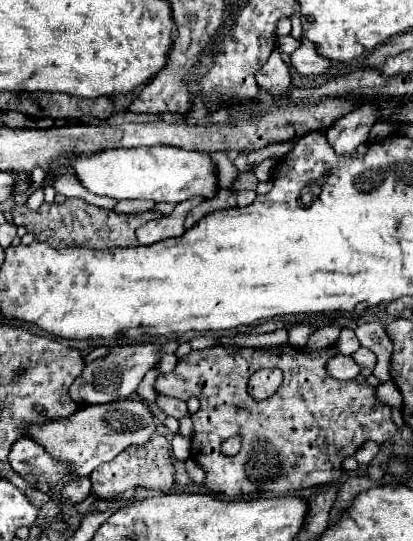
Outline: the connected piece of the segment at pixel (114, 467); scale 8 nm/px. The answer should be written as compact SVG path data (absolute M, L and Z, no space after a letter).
M155 433L143 447L129 447L121 451L111 463L103 463L91 473L91 483L93 483L93 493L99 501L115 499L119 493L125 493L135 487L169 493L175 485L175 465L173 465L173 457L171 457L167 439Z

